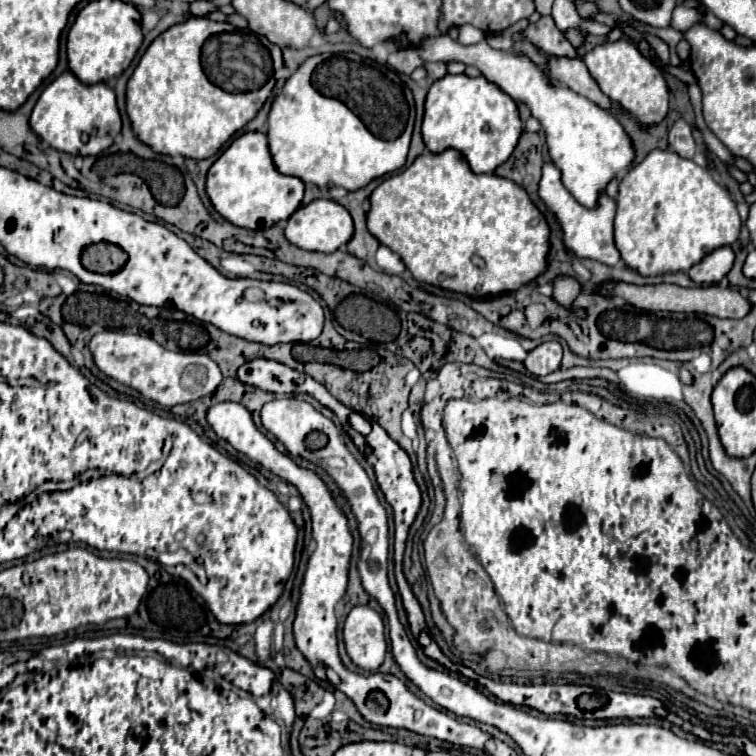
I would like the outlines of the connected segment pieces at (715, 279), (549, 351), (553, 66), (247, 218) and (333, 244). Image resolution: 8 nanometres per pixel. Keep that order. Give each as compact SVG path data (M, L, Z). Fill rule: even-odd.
M720 247L716 251L712 251L708 257L704 257L704 261L694 265L688 271L688 277L694 283L714 285L714 283L720 283L720 279L730 271L732 263L734 263L732 249L730 247Z
M548 341L528 353L528 357L524 359L524 367L536 377L544 377L560 367L560 359L562 359L560 343Z
M550 57L550 75L560 85L576 91L578 95L594 101L598 107L612 111L612 101L600 91L598 83L588 73L586 65L580 59L568 59L568 57Z
M244 133L214 161L208 171L206 193L214 209L230 223L244 229L270 229L282 219L288 219L300 205L304 183L298 177L282 175L270 155L264 133Z
M316 199L306 207L300 207L286 225L286 239L304 249L304 251L320 251L320 253L334 253L342 245L346 245L354 235L354 223L350 213L332 199Z

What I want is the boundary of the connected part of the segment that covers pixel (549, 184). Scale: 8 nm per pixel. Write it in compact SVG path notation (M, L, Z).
M552 163L542 165L542 181L540 181L540 199L548 205L548 209L556 215L560 221L560 227L564 231L564 243L566 247L584 259L596 259L606 265L618 265L620 263L620 251L614 245L614 215L616 215L616 203L608 197L600 197L598 209L584 209L562 185L560 181L560 171Z

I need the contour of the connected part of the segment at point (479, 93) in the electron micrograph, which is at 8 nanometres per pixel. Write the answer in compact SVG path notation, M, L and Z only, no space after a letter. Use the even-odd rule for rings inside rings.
M448 73L432 83L426 97L426 113L422 123L422 137L430 153L456 149L468 159L474 173L492 173L512 155L520 133L522 121L514 99L484 75L468 77L464 73Z

